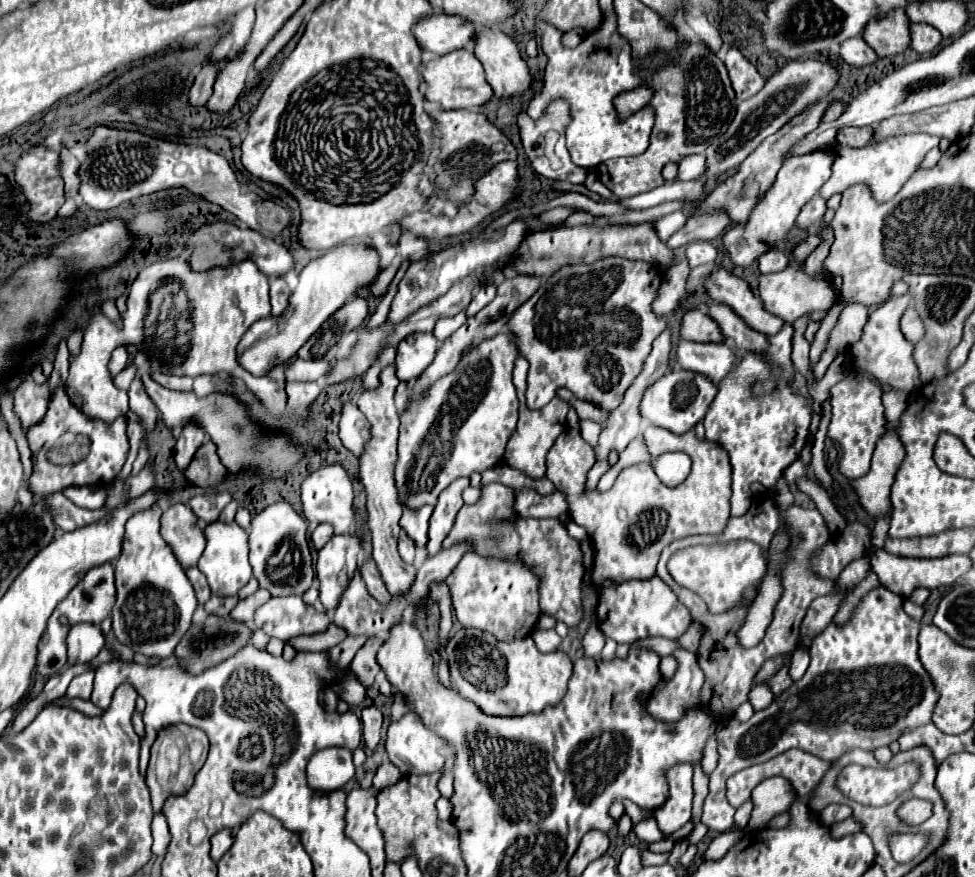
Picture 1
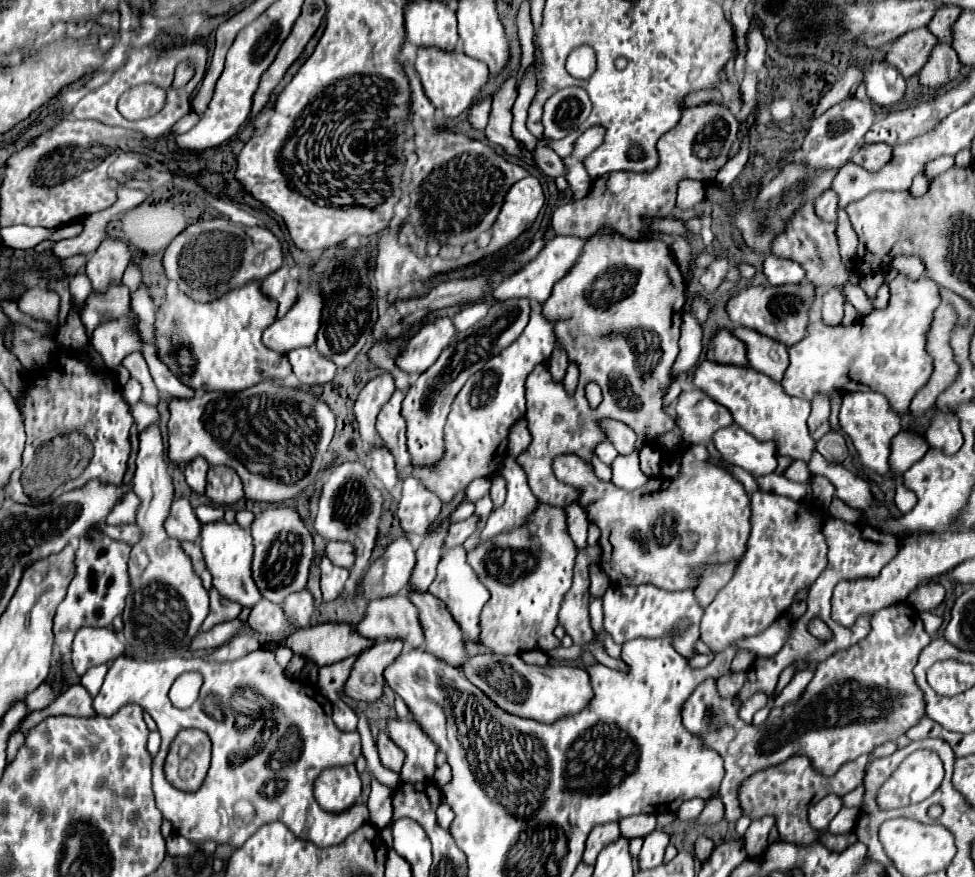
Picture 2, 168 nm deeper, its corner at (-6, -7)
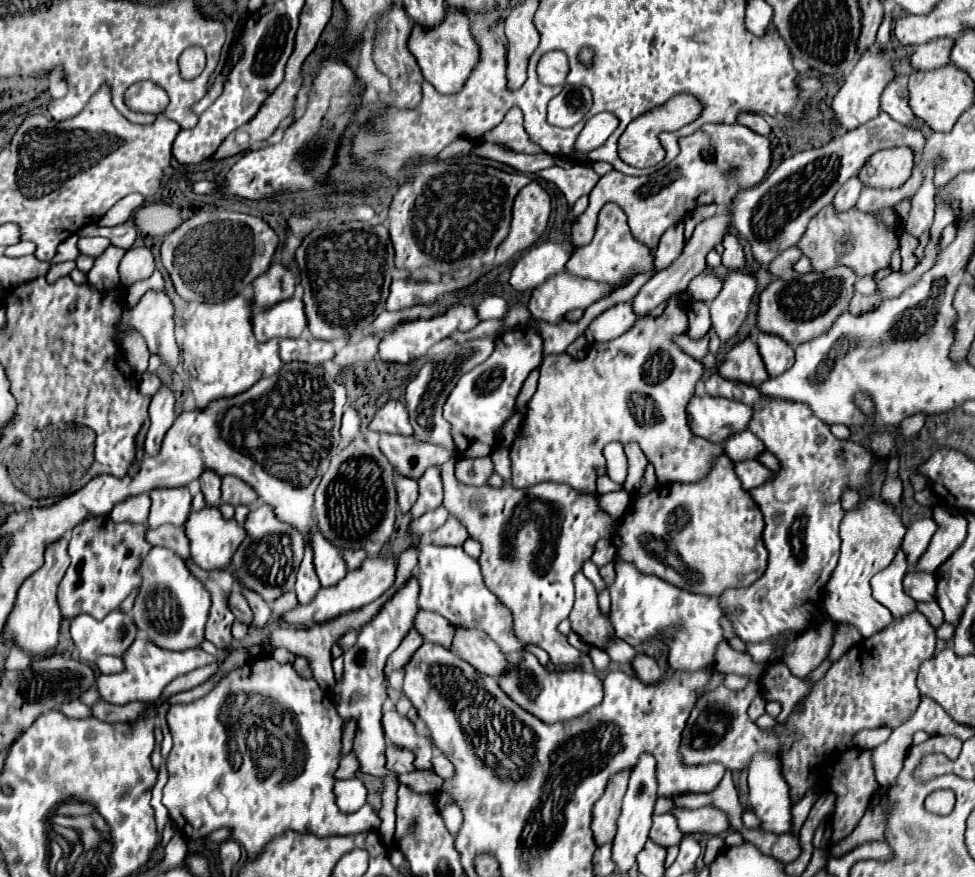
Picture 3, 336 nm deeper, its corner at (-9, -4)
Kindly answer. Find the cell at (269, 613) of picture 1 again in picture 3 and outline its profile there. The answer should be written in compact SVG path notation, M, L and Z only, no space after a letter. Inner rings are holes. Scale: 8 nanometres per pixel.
M233 584L233 588L231 588L231 594L227 596L227 602L229 602L229 608L231 608L231 612L235 614L235 618L239 620L239 622L243 622L243 624L251 624L251 620L253 620L253 612L251 612L251 608L249 608L249 604L247 604L247 600L241 596L241 592L239 592L239 586L237 584Z

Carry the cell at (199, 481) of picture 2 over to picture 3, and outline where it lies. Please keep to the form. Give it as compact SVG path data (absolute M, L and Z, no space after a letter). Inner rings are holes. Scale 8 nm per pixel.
M203 472L199 482L201 482L201 492L205 496L205 502L217 508L221 504L221 478L215 472Z

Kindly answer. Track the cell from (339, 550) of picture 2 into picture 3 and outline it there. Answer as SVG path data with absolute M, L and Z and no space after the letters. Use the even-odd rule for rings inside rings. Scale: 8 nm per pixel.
M347 550L347 552L343 554L343 558L345 558L349 570L357 570L357 568L363 564L363 560L367 558L367 554L365 554L363 550Z

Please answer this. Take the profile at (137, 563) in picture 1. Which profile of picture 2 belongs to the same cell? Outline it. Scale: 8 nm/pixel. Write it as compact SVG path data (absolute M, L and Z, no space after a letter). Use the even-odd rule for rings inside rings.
M158 423L150 425L140 435L140 451L136 459L134 493L140 499L136 511L136 525L140 527L140 541L132 547L128 571L130 571L130 593L124 609L124 637L130 647L136 647L148 655L166 653L186 647L198 633L202 621L208 615L208 591L202 587L200 577L194 573L188 555L184 553L178 539L168 537L164 523L170 515L174 499L172 479L168 465L164 467L164 445Z

